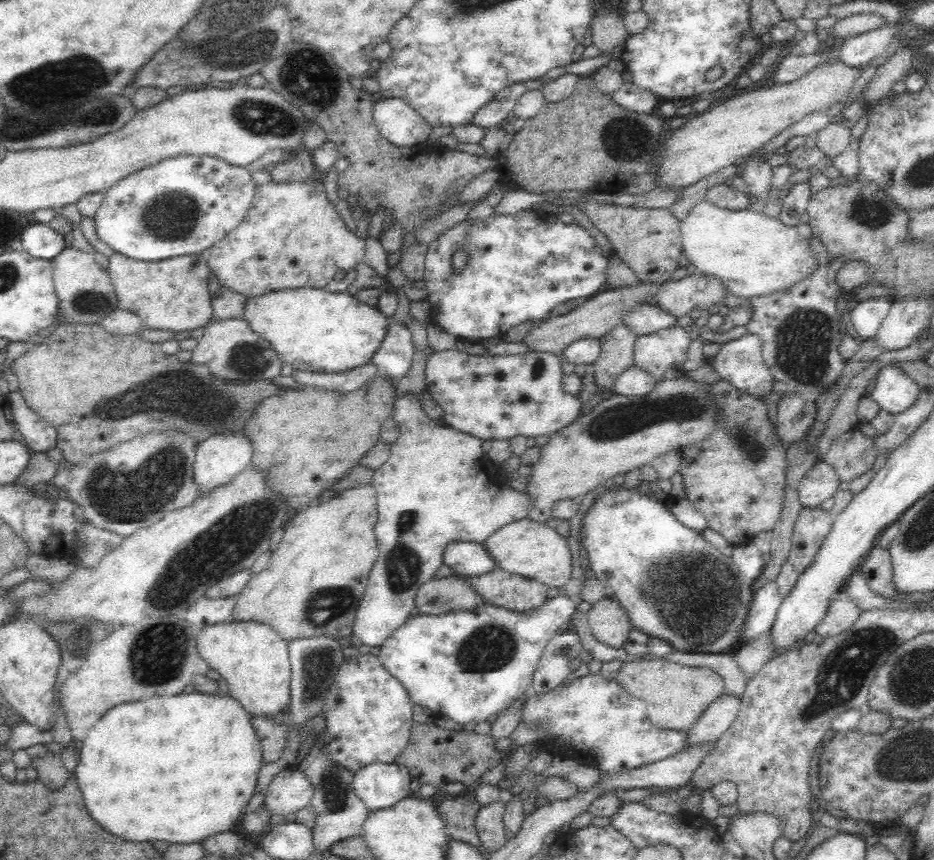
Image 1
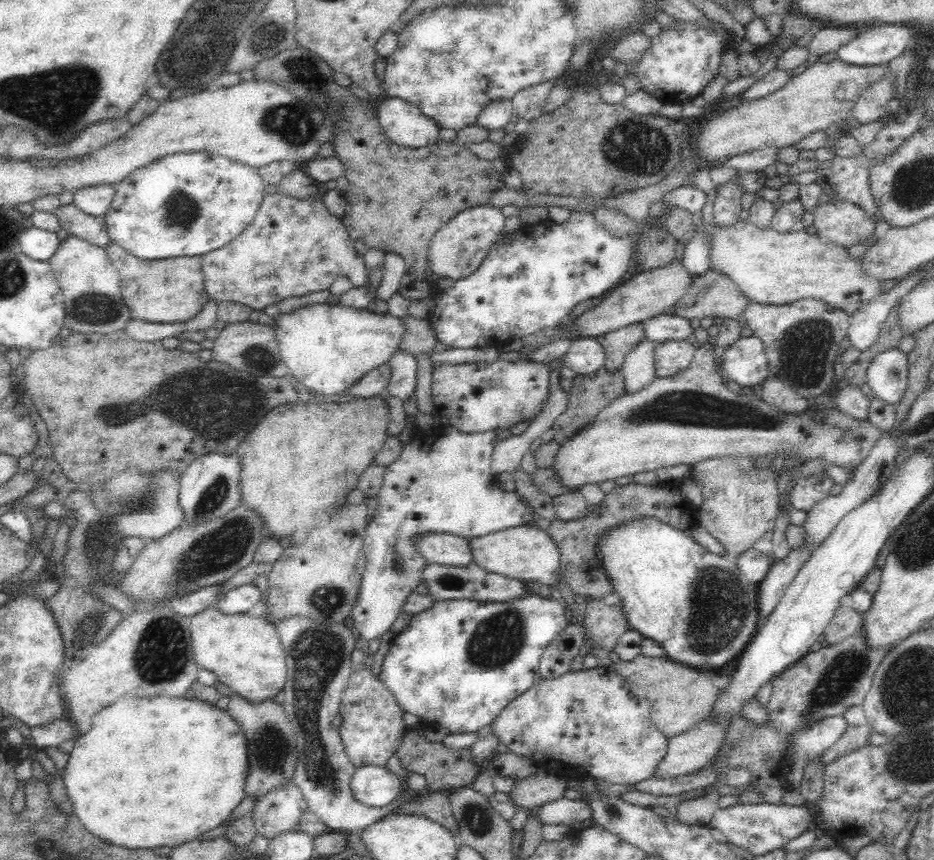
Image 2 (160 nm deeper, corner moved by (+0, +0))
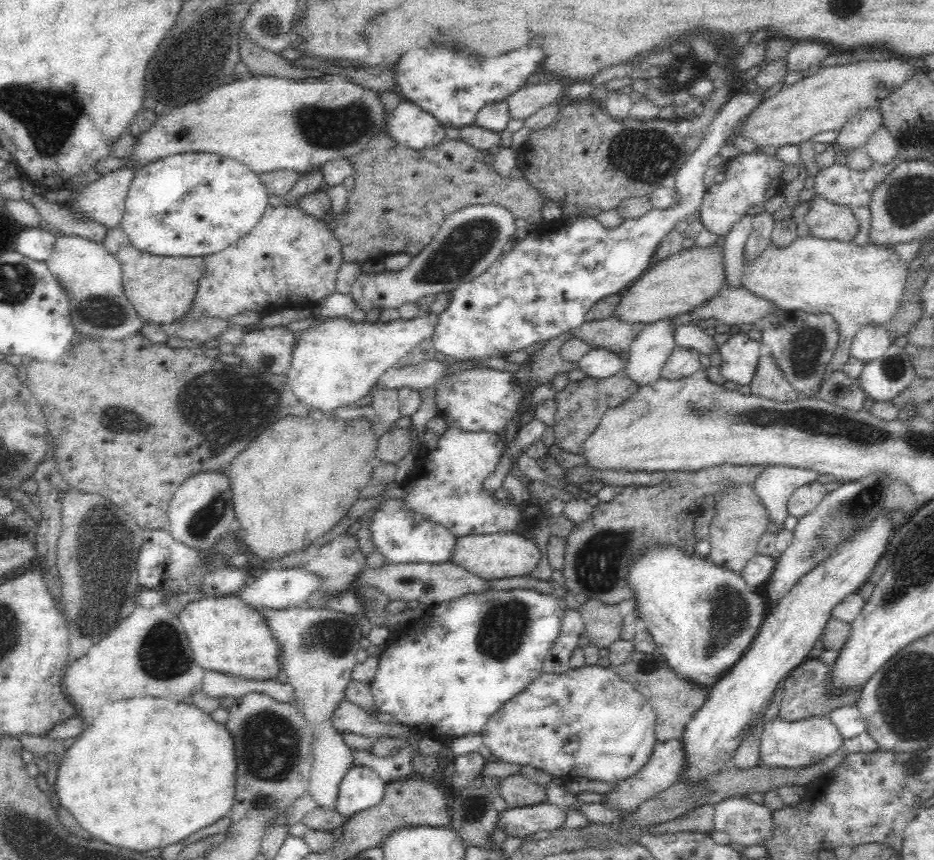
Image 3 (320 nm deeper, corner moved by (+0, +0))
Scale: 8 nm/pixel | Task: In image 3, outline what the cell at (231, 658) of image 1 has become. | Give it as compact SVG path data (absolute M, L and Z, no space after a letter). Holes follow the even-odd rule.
M234 595L202 597L188 602L177 614L186 631L193 659L205 671L243 676L252 680L270 680L278 674L276 641L262 614Z

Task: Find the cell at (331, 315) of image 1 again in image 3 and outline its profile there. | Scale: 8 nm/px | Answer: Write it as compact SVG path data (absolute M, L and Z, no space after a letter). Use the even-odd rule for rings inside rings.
M424 313L413 320L355 324L349 320L326 320L298 333L298 342L287 372L288 386L307 408L318 408L328 418L341 407L354 407L376 386L378 379L422 342L434 338L440 316Z

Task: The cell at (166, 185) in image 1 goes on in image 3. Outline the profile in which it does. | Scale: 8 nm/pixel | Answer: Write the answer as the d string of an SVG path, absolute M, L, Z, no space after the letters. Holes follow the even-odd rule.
M173 154L134 171L119 226L134 248L156 256L216 254L248 234L270 205L259 174L220 154Z

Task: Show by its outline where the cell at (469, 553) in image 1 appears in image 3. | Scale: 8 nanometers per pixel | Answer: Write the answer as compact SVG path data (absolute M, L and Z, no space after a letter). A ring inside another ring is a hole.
M402 498L383 500L374 508L368 528L376 552L390 563L444 563L454 551L455 534L423 514L405 507Z

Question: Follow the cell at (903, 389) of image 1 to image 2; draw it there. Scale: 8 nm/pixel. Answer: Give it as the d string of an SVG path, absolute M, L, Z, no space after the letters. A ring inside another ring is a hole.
M897 347L872 358L866 370L866 383L875 397L896 405L906 392L908 375L908 355Z

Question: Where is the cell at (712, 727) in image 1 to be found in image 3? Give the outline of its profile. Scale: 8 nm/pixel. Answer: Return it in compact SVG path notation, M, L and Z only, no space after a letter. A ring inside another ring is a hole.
M672 739L668 742L657 741L654 744L652 753L646 765L638 773L616 783L612 791L604 794L605 800L602 802L602 805L612 809L618 809L619 812L627 812L630 814L640 804L646 802L646 800L650 800L656 794L670 789L681 780L681 774L686 769L686 764L683 762L683 751L682 745L680 745L680 739Z

